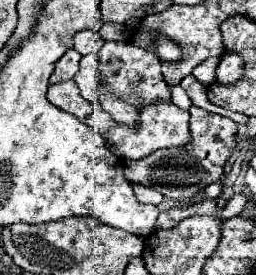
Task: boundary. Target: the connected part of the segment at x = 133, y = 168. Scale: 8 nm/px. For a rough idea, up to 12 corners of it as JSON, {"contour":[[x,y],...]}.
{"contour":[[191,105],[193,143],[125,163],[127,181],[193,199],[219,181],[237,124]]}

